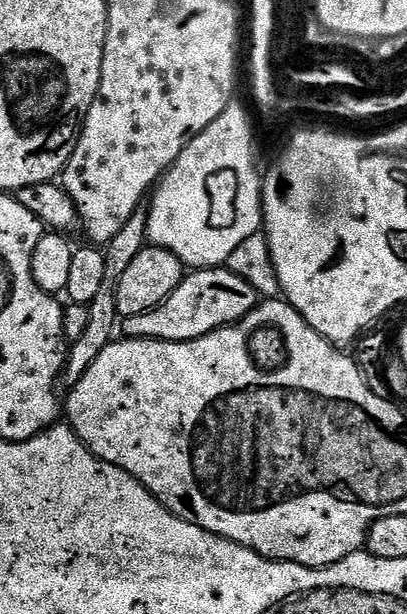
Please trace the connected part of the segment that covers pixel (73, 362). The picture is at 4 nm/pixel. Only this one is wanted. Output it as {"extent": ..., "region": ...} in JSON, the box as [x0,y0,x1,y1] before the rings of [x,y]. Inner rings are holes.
{"extent":[63,209,147,389],"region":[[[139,209],[133,214],[131,221],[127,221],[127,225],[123,225],[123,229],[119,229],[117,236],[104,248],[107,273],[103,273],[103,286],[100,287],[99,294],[95,296],[95,301],[87,304],[90,320],[87,321],[86,332],[73,341],[68,348],[63,372],[63,383],[64,386],[66,383],[66,388],[71,389],[75,386],[83,377],[83,373],[87,373],[87,369],[91,369],[91,365],[95,365],[95,357],[99,357],[99,353],[103,353],[103,349],[107,349],[107,345],[114,342],[115,334],[113,335],[113,330],[116,327],[118,330],[119,327],[117,313],[119,281],[123,281],[123,273],[127,273],[131,261],[135,261],[135,257],[139,257],[139,253],[146,245],[147,215],[144,210]]]}

